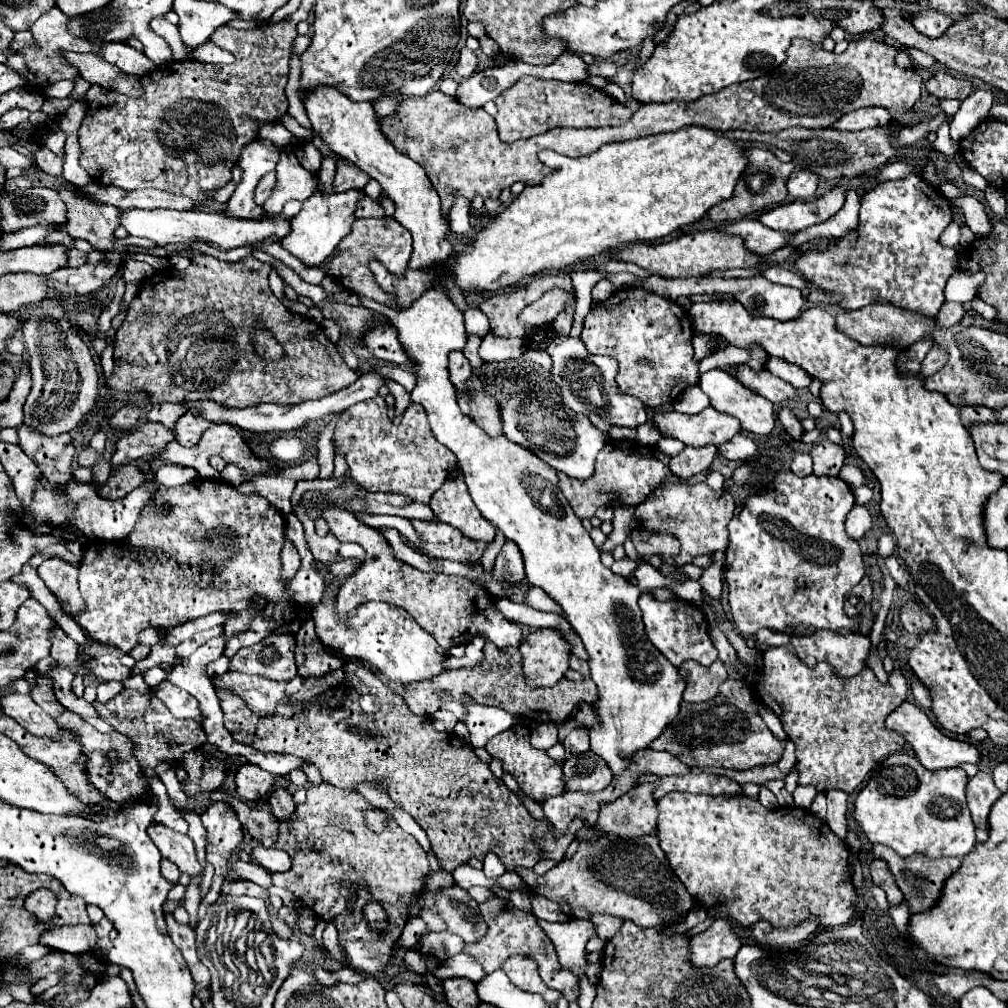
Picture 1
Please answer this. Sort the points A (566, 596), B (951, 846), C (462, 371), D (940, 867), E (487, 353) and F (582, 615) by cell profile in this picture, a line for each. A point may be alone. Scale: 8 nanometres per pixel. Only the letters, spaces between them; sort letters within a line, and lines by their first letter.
A F
B
C
D
E

